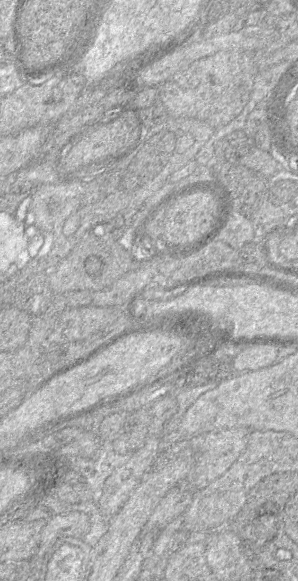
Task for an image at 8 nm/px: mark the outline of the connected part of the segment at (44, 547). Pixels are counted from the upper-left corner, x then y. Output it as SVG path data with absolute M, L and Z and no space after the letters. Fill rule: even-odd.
M71 511L50 518L40 534L40 543L36 555L44 561L46 553L61 538L74 537L83 539L90 529L90 519L85 513Z

